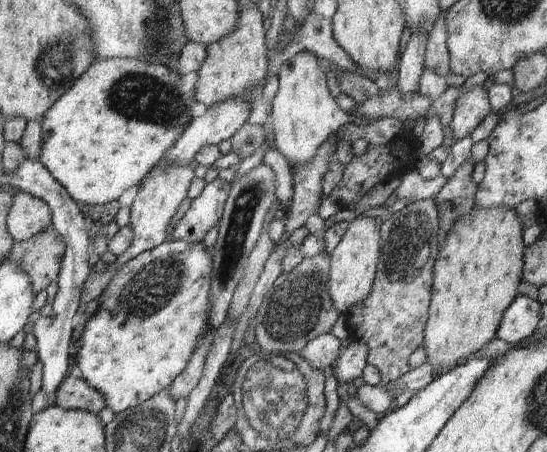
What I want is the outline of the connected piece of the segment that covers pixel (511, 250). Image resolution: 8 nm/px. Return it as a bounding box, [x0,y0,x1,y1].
[422,206,526,374]

